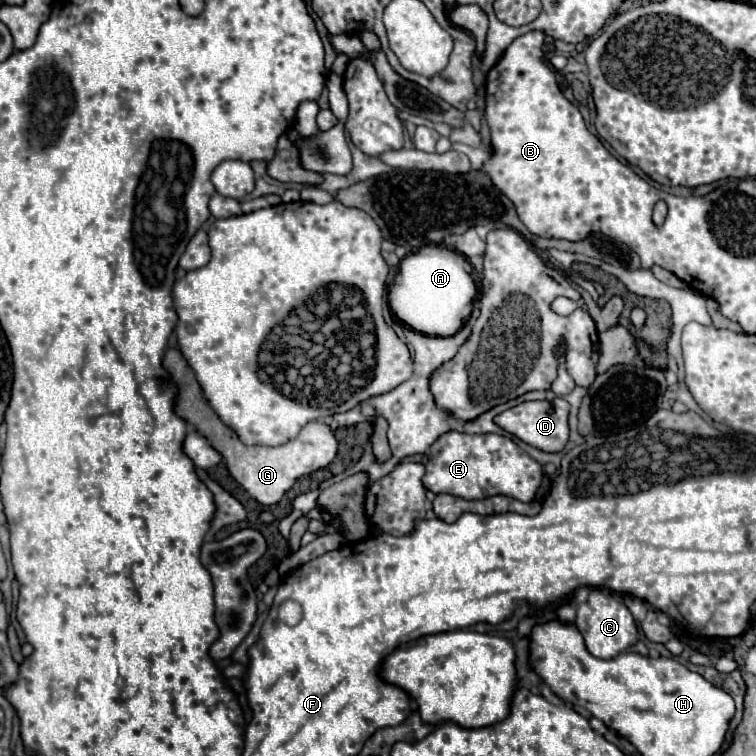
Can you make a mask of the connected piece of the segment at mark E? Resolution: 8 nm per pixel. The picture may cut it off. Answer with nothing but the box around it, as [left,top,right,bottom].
[422,431,542,501]

